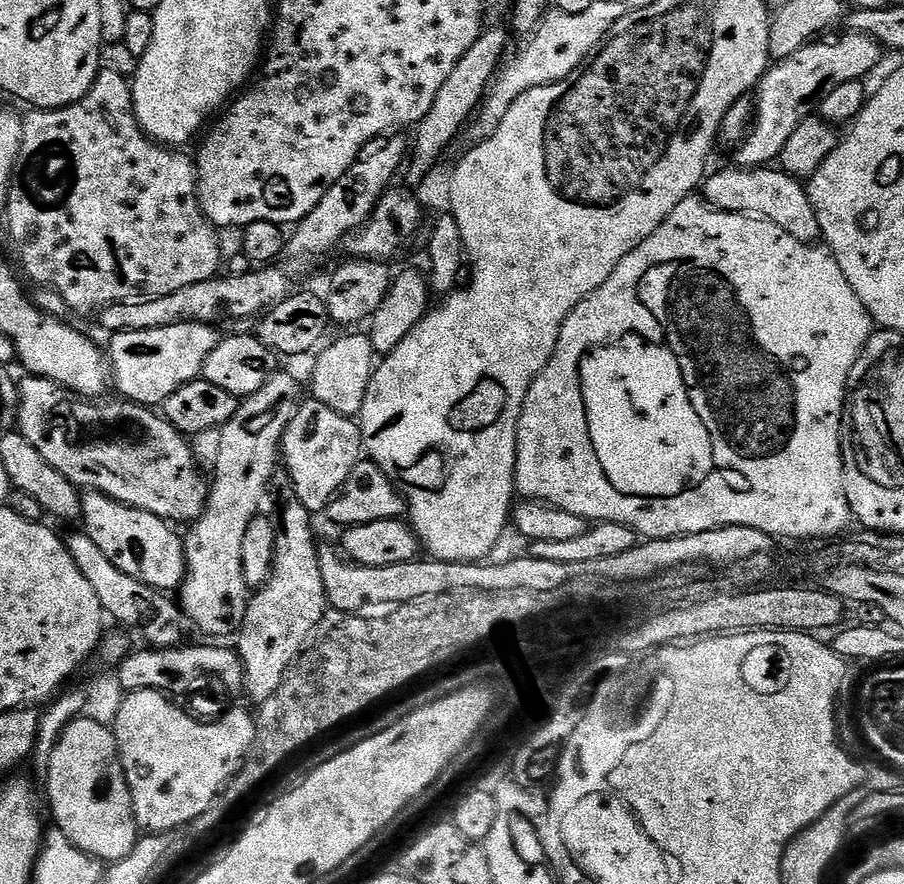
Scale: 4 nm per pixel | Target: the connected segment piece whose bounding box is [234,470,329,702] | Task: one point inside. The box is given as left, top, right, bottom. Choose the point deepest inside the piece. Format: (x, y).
(281, 615)

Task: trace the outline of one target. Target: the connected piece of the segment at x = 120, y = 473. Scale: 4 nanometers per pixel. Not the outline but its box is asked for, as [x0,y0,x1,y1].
[16,374,209,522]

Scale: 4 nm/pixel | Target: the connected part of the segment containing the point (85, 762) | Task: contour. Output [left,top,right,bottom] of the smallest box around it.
[46,718,138,862]

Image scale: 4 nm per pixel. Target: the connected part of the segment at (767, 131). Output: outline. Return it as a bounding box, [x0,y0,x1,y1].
[735,30,882,168]

